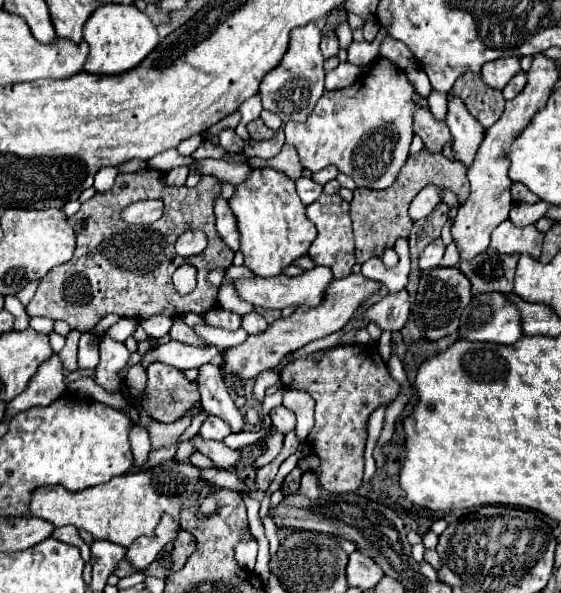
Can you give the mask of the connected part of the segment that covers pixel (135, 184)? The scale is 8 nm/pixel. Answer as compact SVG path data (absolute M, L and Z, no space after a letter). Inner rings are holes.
M143 168L133 174L119 174L115 186L109 192L97 192L81 206L75 216L69 218L69 224L77 234L75 256L69 262L53 268L39 282L37 294L27 306L29 316L49 316L53 320L65 320L73 330L89 332L103 316L111 312L125 312L119 316L145 320L155 314L205 314L215 304L217 288L207 284L207 274L215 268L227 268L233 262L233 250L221 240L215 228L213 204L221 196L221 182L215 176L203 176L195 188L177 188L163 186L163 178L165 172L153 168ZM157 196L163 200L165 212L155 224L135 226L119 218L119 212L127 204ZM185 230L205 232L209 244L199 256L177 256L175 240ZM181 264L191 264L197 268L197 288L187 296L177 294L171 282L173 272Z

